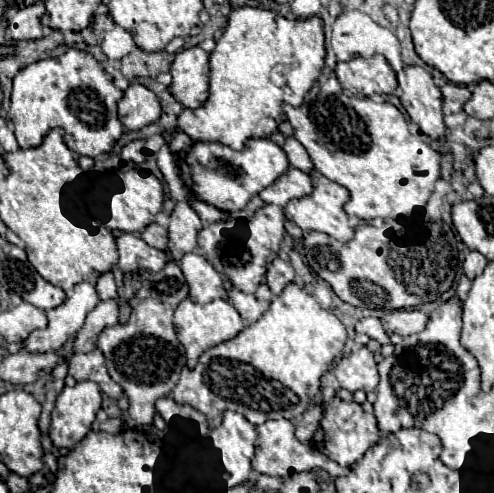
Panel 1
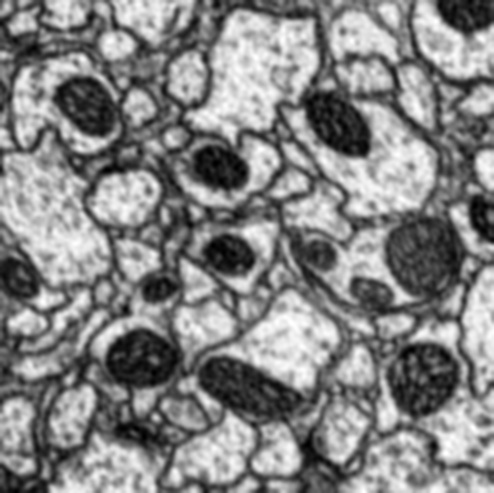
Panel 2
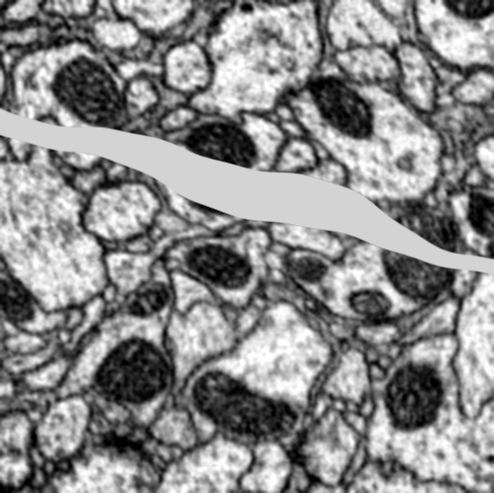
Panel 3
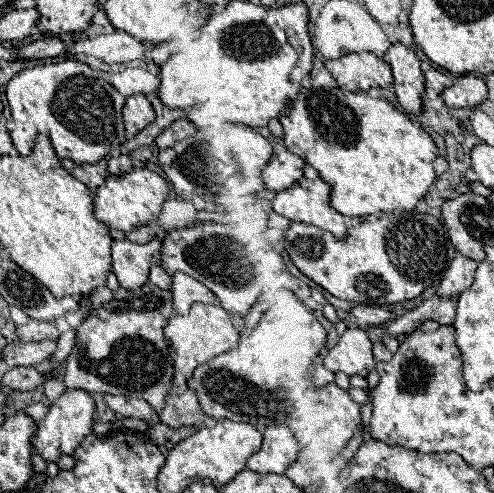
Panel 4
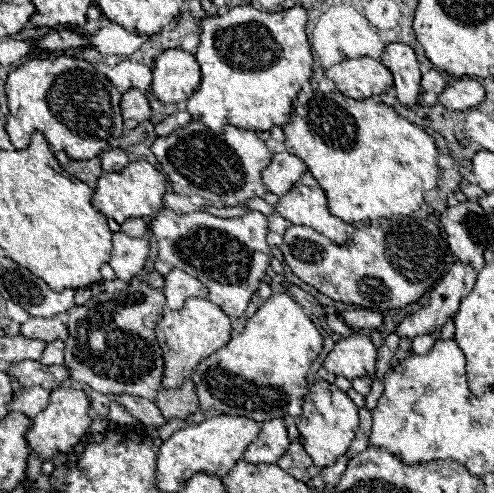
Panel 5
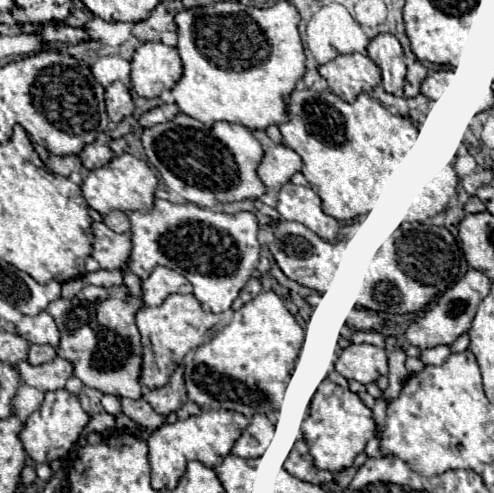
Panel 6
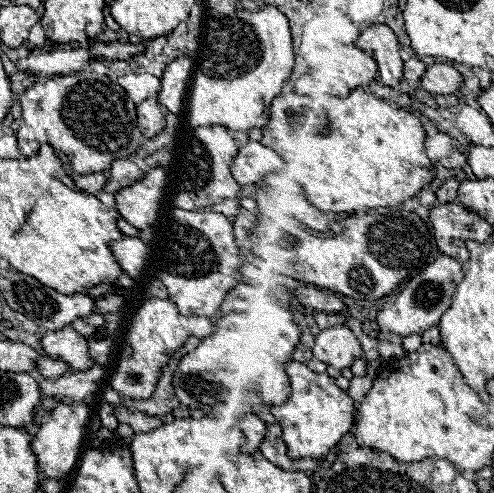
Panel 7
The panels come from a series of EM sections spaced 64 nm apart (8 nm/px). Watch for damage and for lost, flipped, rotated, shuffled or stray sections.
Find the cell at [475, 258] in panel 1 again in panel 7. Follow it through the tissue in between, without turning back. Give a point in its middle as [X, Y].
[424, 299]

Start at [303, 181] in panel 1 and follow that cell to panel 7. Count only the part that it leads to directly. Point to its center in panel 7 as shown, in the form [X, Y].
[251, 164]

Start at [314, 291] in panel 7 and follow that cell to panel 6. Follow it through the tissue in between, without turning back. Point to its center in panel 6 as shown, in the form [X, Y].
[360, 319]

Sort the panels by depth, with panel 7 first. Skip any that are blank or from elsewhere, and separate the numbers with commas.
7, 6, 5, 4, 3, 2, 1

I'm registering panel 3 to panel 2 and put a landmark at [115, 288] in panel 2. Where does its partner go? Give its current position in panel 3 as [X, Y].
[111, 301]

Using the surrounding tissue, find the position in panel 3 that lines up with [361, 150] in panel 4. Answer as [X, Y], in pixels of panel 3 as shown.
[369, 138]

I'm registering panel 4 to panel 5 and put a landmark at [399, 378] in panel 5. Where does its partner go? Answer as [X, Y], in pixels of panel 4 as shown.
[397, 373]

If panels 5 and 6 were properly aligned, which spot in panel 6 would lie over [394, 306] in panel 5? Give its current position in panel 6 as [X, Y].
[409, 312]

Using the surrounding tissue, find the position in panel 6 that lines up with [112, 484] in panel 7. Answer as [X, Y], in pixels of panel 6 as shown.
[125, 480]

